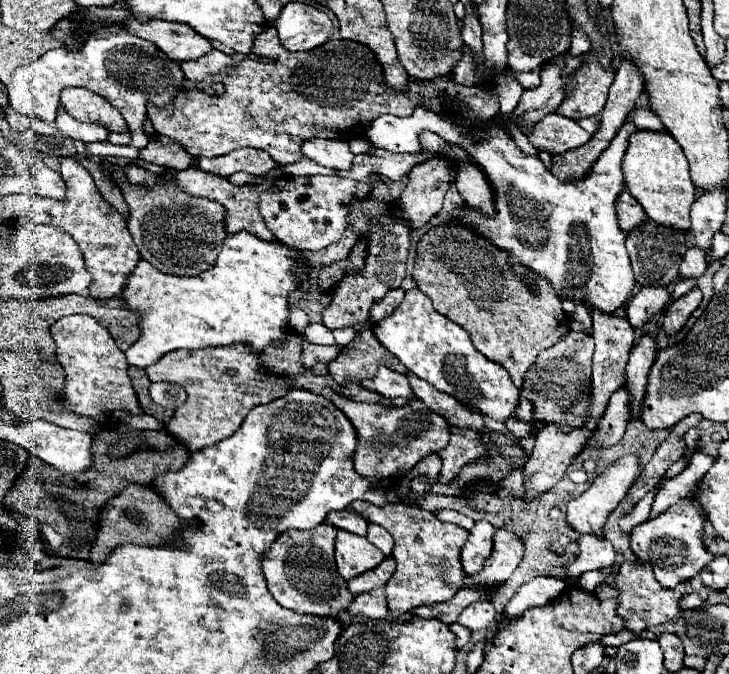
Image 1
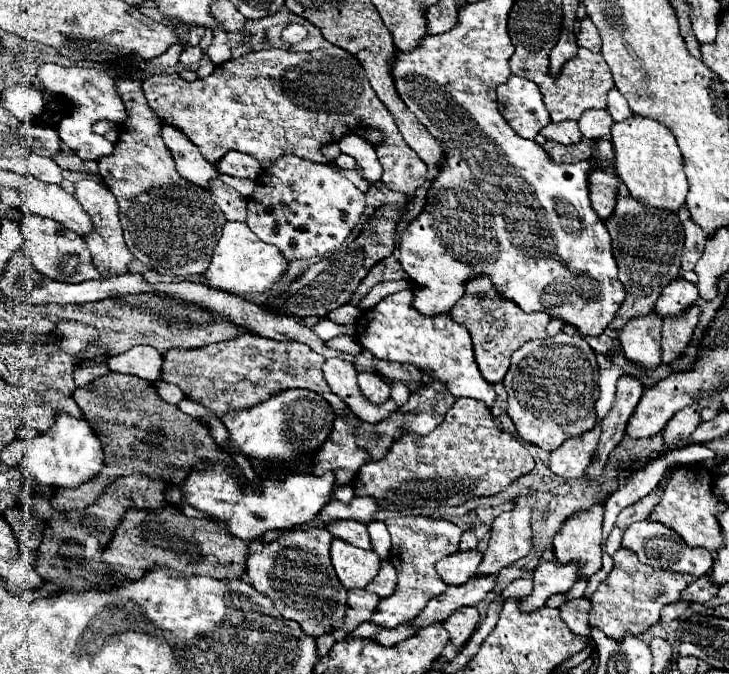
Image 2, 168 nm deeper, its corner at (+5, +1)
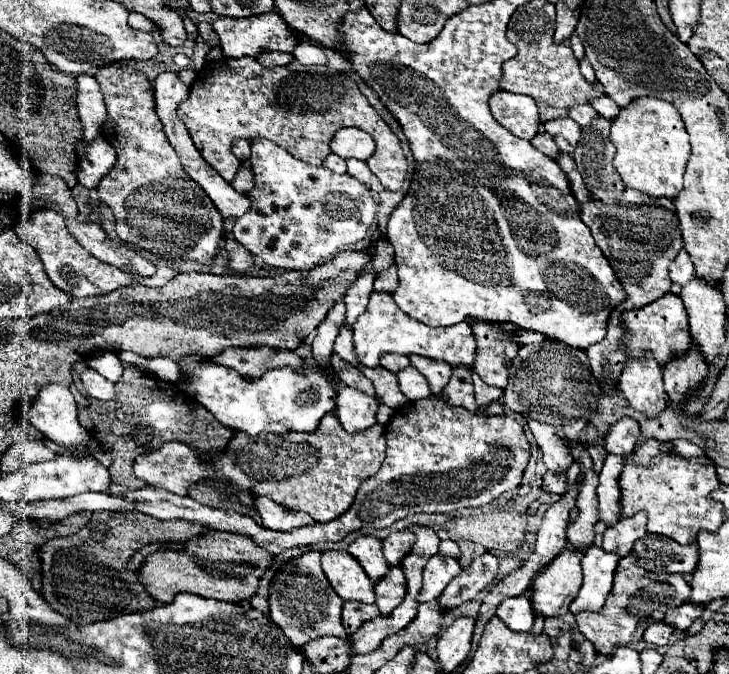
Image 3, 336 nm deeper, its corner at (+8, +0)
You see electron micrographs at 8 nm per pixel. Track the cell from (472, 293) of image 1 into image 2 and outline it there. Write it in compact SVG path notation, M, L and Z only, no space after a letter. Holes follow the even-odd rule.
M489 276L471 278L465 284L465 294L461 296L461 300L449 310L449 316L453 322L465 326L467 332L471 334L473 348L475 348L475 360L477 360L477 366L483 378L491 384L497 384L497 382L503 382L509 370L511 354L519 346L523 346L527 340L533 340L533 338L549 338L545 330L551 322L551 316L547 312L527 314L515 302L503 298L493 288L495 286L491 284Z

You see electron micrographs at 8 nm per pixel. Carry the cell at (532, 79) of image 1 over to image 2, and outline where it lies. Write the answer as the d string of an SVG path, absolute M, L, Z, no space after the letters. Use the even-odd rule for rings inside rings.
M511 74L505 84L497 88L497 102L507 124L521 136L534 140L550 122L550 114L535 82Z

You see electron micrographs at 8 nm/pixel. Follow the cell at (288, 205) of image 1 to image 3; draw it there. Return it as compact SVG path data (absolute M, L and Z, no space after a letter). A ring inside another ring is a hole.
M256 137L250 147L256 185L248 193L252 205L248 215L236 219L232 229L240 245L278 269L314 269L340 247L366 237L374 223L376 203L360 179L294 159L270 139Z

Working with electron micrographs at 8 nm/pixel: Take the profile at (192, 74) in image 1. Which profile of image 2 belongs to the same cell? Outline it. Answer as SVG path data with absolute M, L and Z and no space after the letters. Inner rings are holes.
M187 46L185 52L181 54L179 62L183 66L199 66L199 62L203 60L203 56L205 56L205 52L199 46Z

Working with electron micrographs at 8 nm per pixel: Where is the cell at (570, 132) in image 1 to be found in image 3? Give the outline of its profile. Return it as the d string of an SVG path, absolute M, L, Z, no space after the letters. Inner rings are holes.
M560 117L560 119L550 119L544 123L546 131L550 135L560 135L564 137L568 143L576 145L580 141L580 125L576 121L572 121L570 117Z

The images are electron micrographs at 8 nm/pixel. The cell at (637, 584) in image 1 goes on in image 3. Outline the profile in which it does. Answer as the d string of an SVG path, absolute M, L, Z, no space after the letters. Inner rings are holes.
M636 553L626 555L620 559L616 575L614 575L614 587L598 613L582 611L576 615L576 623L580 633L596 647L598 653L610 655L616 647L632 645L642 639L642 633L648 625L662 621L666 611L670 607L678 607L684 603L690 595L690 587L678 573L648 573L638 565Z

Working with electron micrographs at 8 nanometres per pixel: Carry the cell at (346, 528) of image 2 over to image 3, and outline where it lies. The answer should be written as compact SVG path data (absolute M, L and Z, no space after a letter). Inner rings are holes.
M358 537L350 547L348 553L362 565L366 575L370 577L372 583L380 581L382 577L388 575L390 563L386 561L382 553L382 541L374 537Z

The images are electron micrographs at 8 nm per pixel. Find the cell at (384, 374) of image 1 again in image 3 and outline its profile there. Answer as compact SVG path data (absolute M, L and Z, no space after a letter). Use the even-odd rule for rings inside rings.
M342 385L338 391L338 407L336 407L336 417L340 419L340 425L344 427L346 433L356 435L360 431L370 429L376 423L376 411L378 411L378 403L352 389Z

